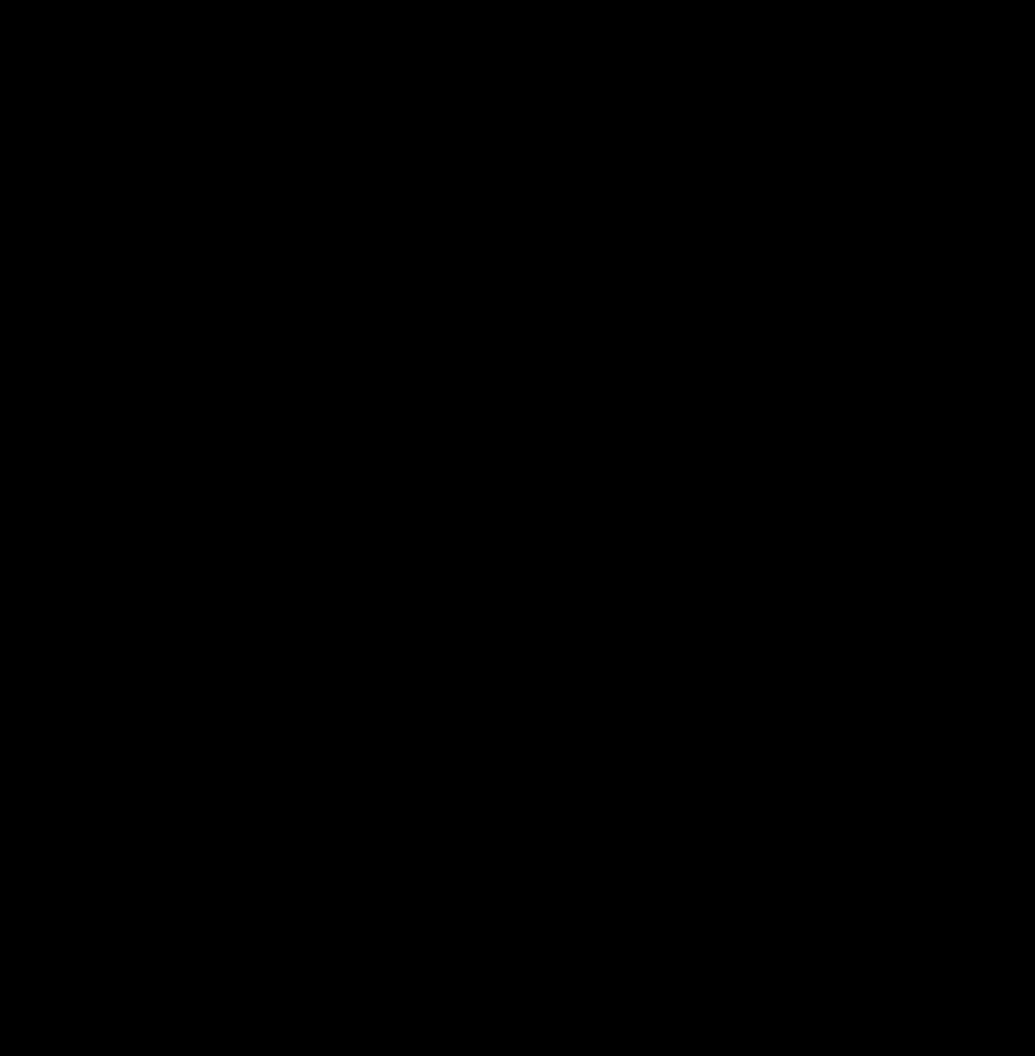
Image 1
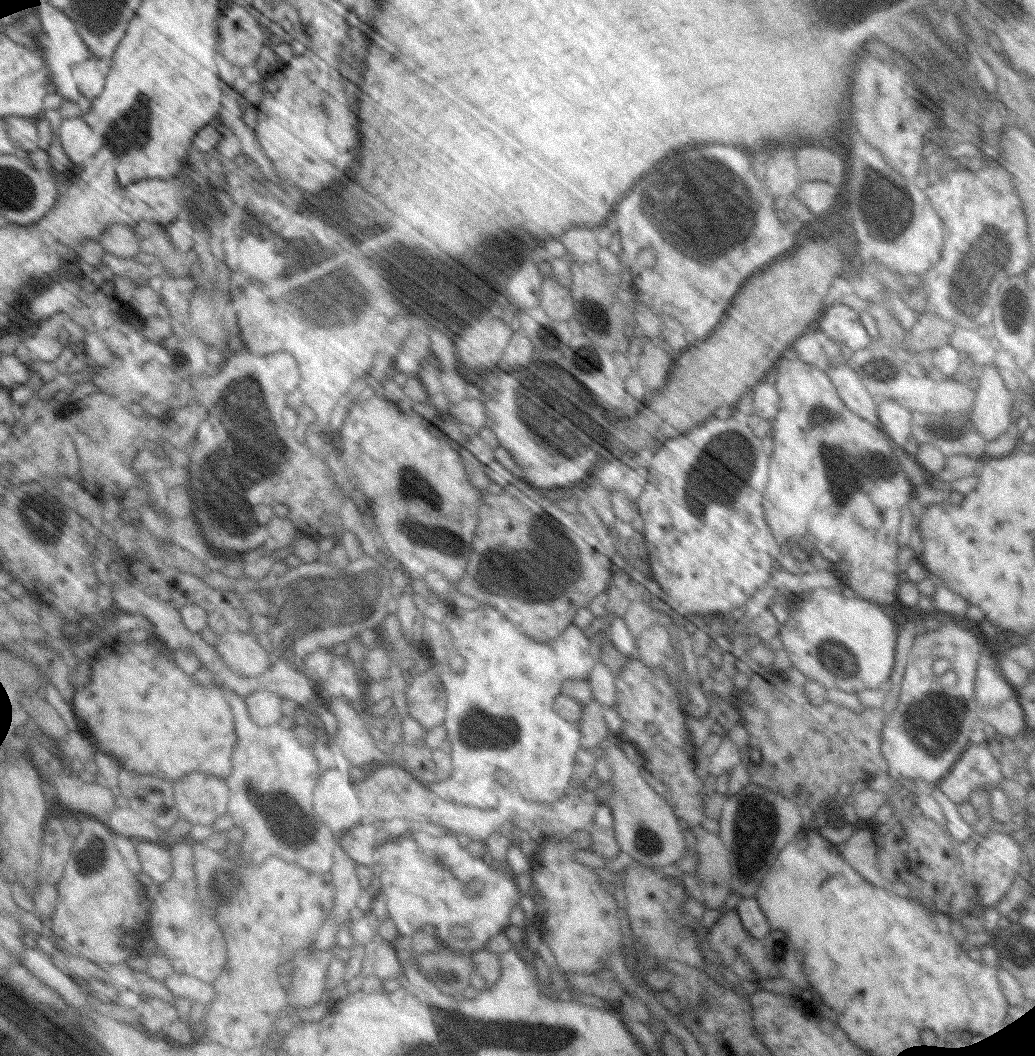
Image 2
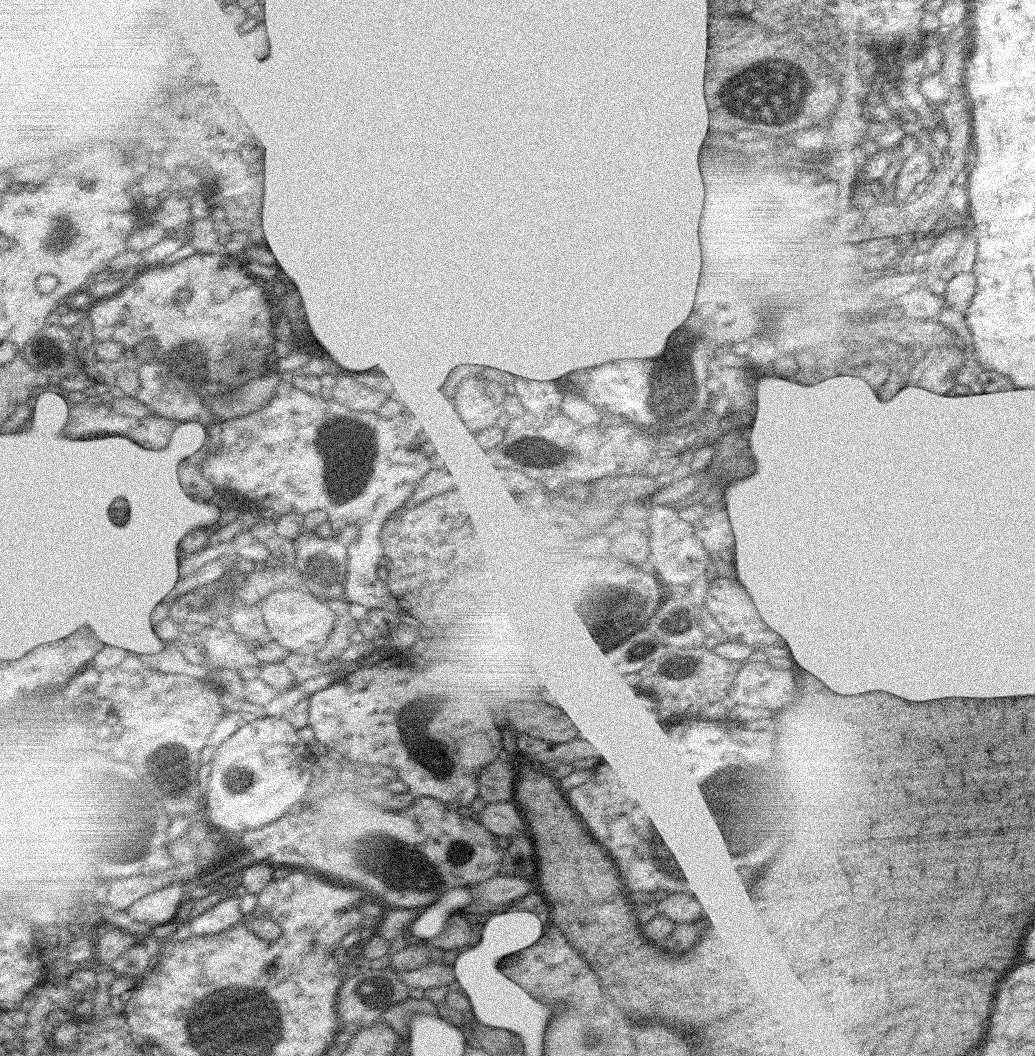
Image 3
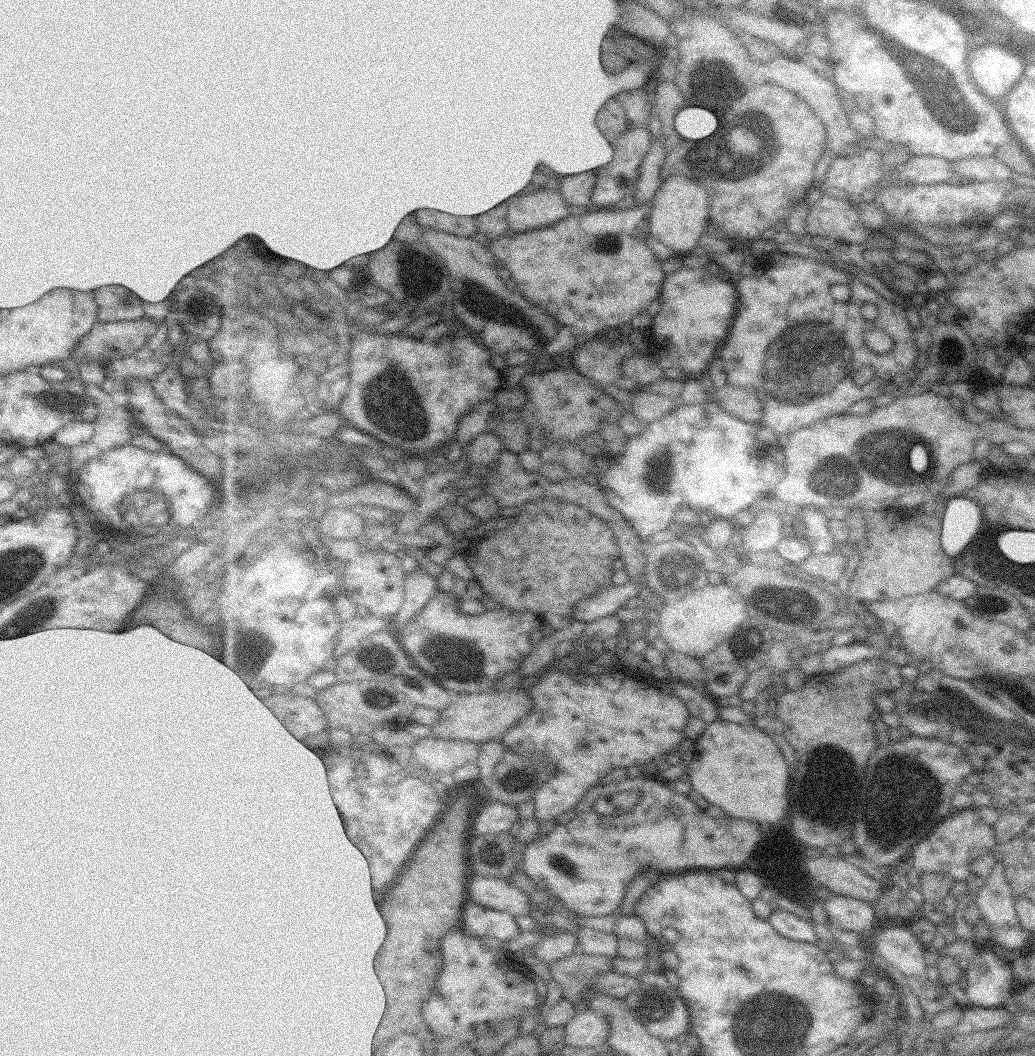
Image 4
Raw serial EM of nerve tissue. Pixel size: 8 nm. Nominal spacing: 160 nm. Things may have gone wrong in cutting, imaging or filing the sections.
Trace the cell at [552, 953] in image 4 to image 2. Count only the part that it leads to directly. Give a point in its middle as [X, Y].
[895, 420]

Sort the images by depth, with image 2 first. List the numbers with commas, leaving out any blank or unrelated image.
2, 3, 4

